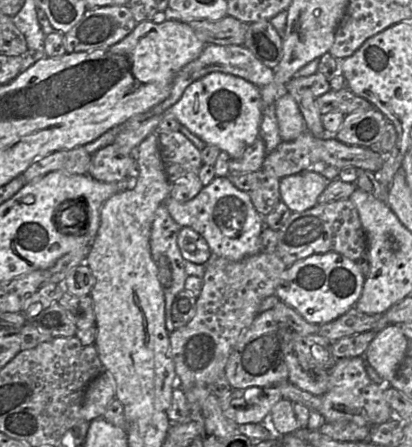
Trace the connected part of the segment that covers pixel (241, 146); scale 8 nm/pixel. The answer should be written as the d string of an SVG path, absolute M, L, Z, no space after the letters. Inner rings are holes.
M211 72L191 83L181 98L163 114L150 117L135 128L123 128L114 143L135 150L148 135L157 131L164 117L172 117L206 145L216 146L235 159L259 137L262 112L262 95L257 86L232 74Z

